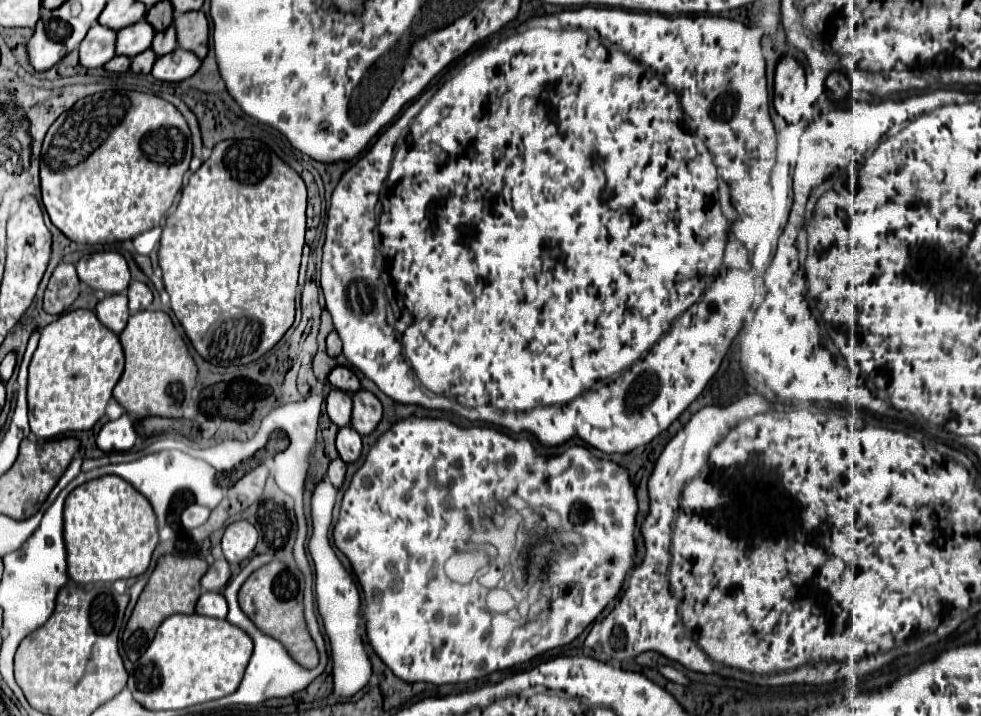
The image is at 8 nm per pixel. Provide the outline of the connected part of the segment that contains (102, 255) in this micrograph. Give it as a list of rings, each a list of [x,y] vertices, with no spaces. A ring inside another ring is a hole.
[[[94,252],[80,258],[76,264],[78,278],[94,290],[108,294],[120,294],[128,288],[130,270],[122,254],[118,252]]]

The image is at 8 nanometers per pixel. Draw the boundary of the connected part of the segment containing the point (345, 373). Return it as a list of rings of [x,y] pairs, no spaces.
[[[336,366],[330,372],[330,384],[342,392],[358,392],[360,390],[360,382],[358,382],[356,374],[344,366]]]

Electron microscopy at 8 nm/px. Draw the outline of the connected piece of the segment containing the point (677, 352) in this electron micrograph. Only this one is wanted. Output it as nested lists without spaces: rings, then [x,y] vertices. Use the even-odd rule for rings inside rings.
[[[583,6],[530,18],[512,35],[505,38],[500,35],[496,46],[486,44],[444,84],[425,90],[421,94],[422,104],[419,96],[378,136],[370,150],[342,174],[330,198],[320,284],[348,362],[398,404],[452,412],[470,422],[484,420],[516,434],[528,432],[536,436],[544,448],[558,448],[578,438],[604,454],[626,454],[654,440],[698,398],[716,374],[756,294],[756,272],[718,272],[732,222],[720,212],[716,168],[724,182],[728,182],[732,206],[740,214],[732,232],[746,244],[746,250],[752,252],[772,222],[774,198],[770,172],[777,154],[776,131],[768,112],[766,64],[760,38],[760,28],[748,28],[742,22],[718,15],[664,15],[617,7]],[[650,82],[654,88],[652,94],[646,90]],[[684,114],[696,122],[698,134],[706,144],[696,136],[694,126]],[[378,202],[382,202],[382,214],[376,220]],[[714,274],[716,278],[706,288],[708,278]],[[386,306],[394,312],[394,326],[386,322]]]

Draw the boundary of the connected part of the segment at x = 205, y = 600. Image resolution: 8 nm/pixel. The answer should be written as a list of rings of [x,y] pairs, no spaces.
[[[204,592],[196,604],[196,612],[212,618],[226,618],[228,604],[222,592]]]

